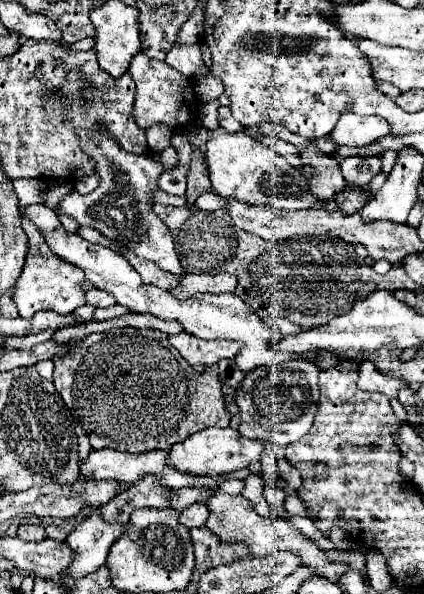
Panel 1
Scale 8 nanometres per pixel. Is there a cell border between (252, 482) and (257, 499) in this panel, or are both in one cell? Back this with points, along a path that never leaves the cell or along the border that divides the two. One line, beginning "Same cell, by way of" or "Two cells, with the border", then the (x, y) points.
Same cell, by way of (253, 491)

